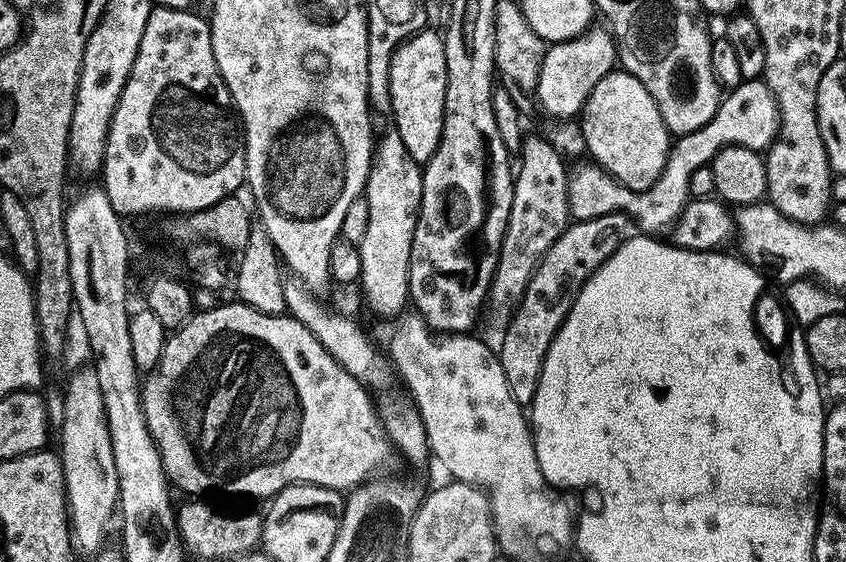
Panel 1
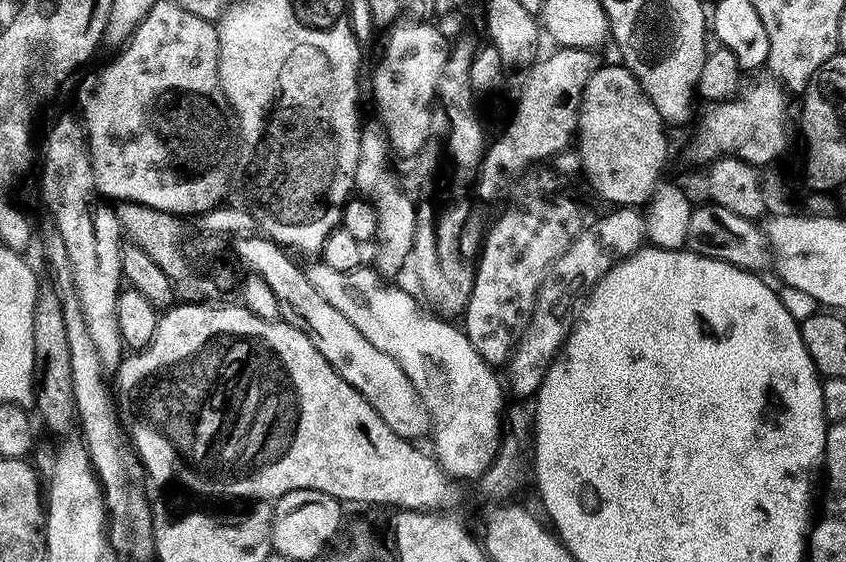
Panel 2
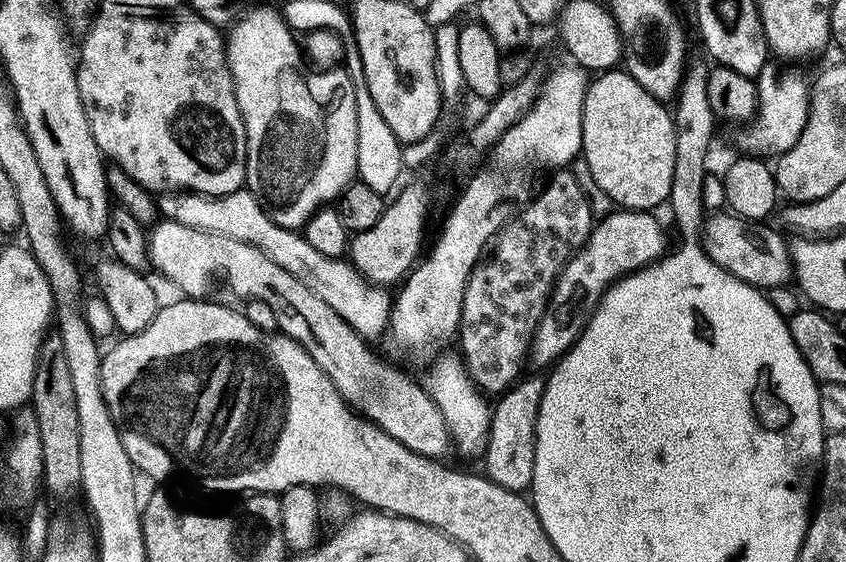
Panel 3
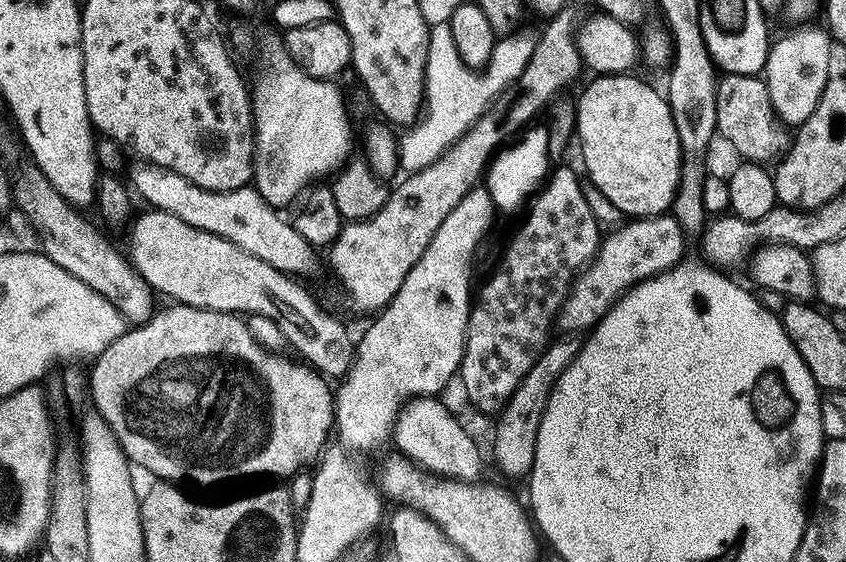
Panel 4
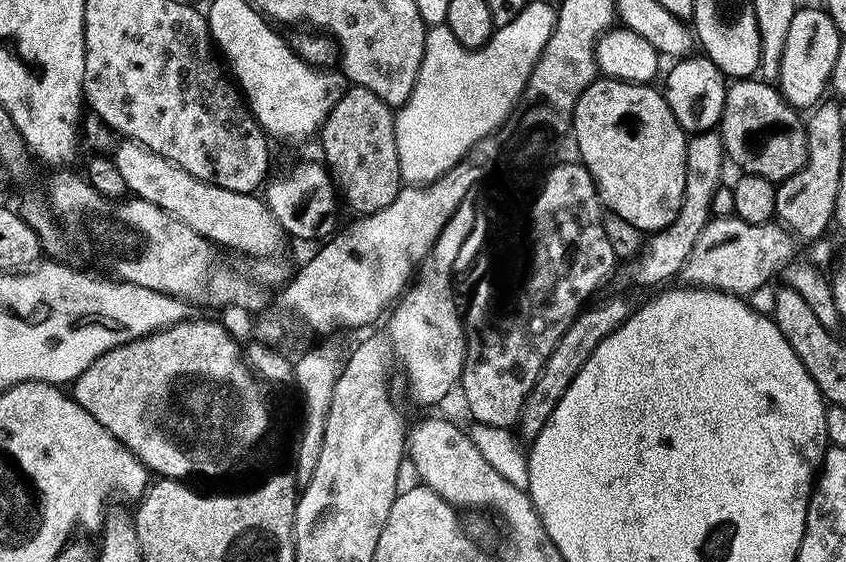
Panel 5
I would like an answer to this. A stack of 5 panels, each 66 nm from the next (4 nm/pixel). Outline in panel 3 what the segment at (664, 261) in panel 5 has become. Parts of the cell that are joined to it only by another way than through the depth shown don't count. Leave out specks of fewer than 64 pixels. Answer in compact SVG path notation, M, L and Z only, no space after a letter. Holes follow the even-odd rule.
M614 210L593 223L588 241L569 258L568 264L556 279L556 285L552 287L552 297L548 299L548 308L538 322L536 333L532 335L528 360L531 367L532 364L536 367L533 369L544 370L555 365L576 343L588 325L588 317L596 309L605 292L620 277L628 276L647 264L654 264L665 255L669 245L667 246L668 240L664 237L664 232L665 225L648 210Z

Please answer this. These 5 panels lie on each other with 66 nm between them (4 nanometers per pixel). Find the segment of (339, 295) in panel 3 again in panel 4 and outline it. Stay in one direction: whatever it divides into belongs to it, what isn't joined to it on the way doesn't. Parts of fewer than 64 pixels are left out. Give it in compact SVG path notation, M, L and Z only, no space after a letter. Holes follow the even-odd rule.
M147 162L139 165L132 172L131 187L135 195L145 200L157 212L174 214L174 218L182 218L195 228L206 230L210 234L218 234L234 246L254 254L254 258L262 258L270 266L293 278L305 278L316 268L317 249L302 234L298 234L295 223L280 217L281 213L260 197L255 187L245 186L229 192L211 192L199 188L194 182L182 178L177 172L168 168L157 168Z

